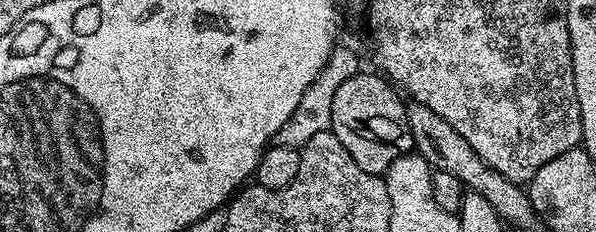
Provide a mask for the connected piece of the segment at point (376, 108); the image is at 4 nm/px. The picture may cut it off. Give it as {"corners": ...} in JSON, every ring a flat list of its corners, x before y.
{"corners":[[359,71,351,79,339,83,339,91,335,91,335,99,331,103,331,132,339,139,339,143,343,143,343,147,347,147,347,155,351,155,351,159,355,159,355,163,359,163,359,167,363,167,363,171,384,175,388,173,391,163,395,163,395,159,399,159,403,154,413,149,413,136,411,135,411,127,409,126,409,110,406,102,401,102,402,94,384,76,378,75,376,72,373,73]]}

